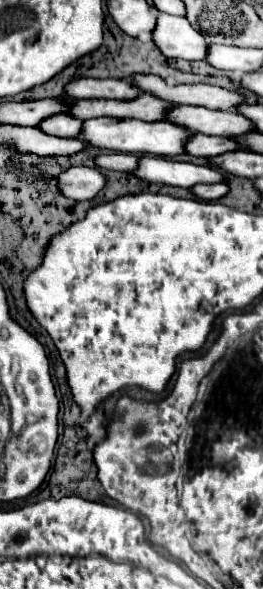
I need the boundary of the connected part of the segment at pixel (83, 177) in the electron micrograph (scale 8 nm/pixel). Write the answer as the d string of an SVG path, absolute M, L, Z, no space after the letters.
M86 165L70 167L68 171L62 173L60 179L62 193L74 201L94 199L106 187L106 183L108 179L102 175L102 171L98 171L98 167L86 167Z

